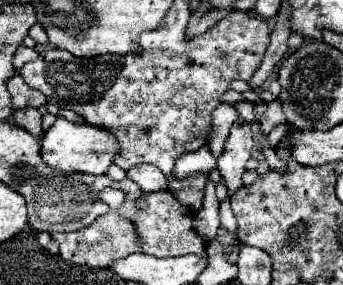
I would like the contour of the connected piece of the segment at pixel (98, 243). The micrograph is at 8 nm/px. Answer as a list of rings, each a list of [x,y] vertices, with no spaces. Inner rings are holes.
[[[108,211],[106,215],[98,217],[92,225],[74,231],[74,233],[52,233],[52,237],[60,245],[60,257],[76,263],[76,265],[88,265],[88,267],[102,267],[108,269],[114,261],[128,257],[130,253],[142,251],[142,241],[138,241],[138,231],[134,229],[132,221],[126,221],[116,211]]]

